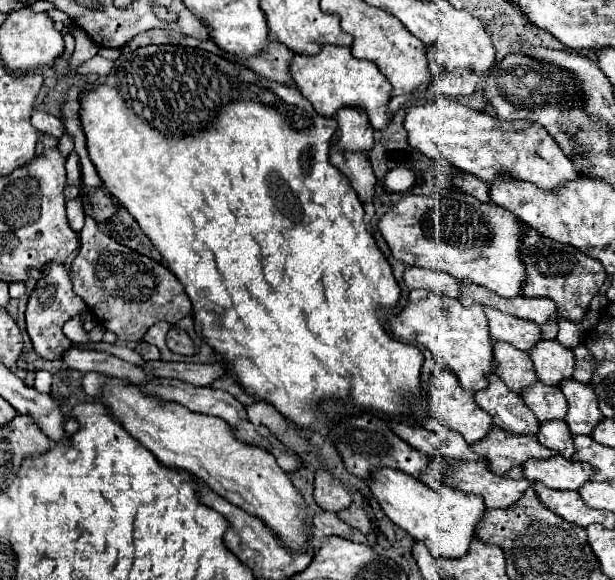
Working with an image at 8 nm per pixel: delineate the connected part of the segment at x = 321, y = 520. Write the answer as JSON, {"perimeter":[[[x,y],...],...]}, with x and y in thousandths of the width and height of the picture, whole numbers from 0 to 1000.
{"perimeter":[[[515,881],[509,888],[509,905],[515,912],[519,922],[551,922],[551,926],[567,926],[574,919],[574,912],[554,898],[545,884],[535,884],[535,881]]]}

